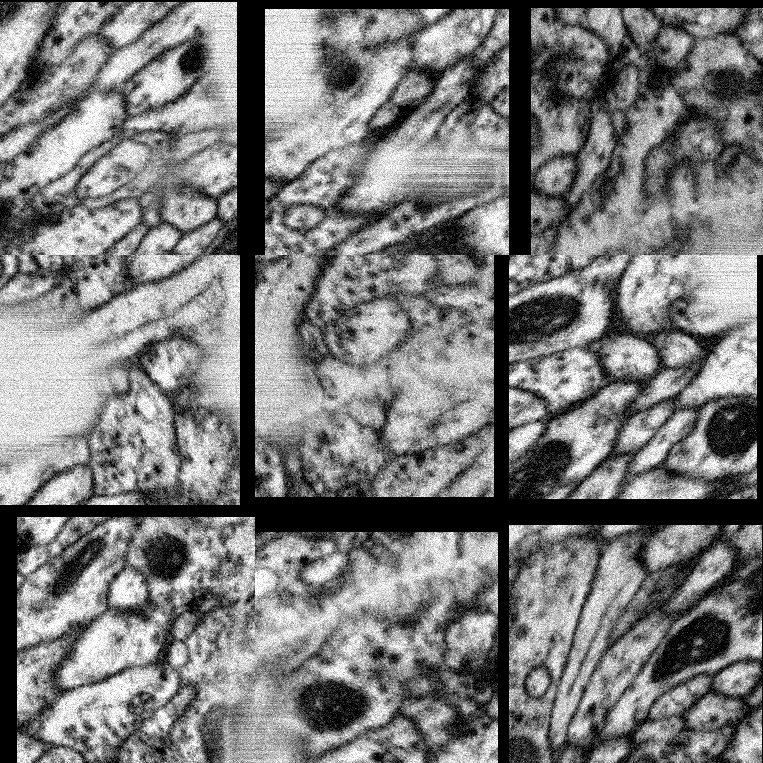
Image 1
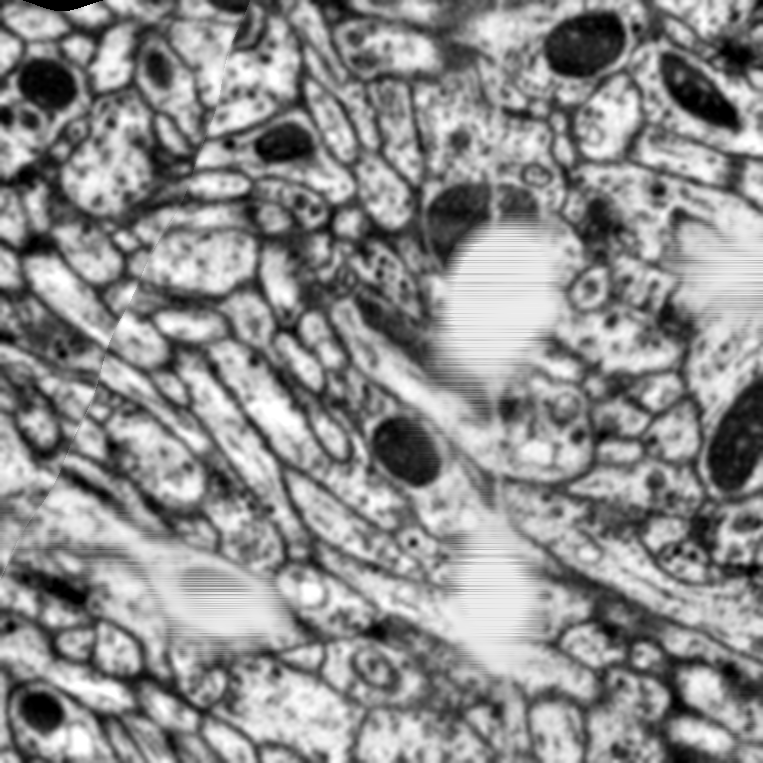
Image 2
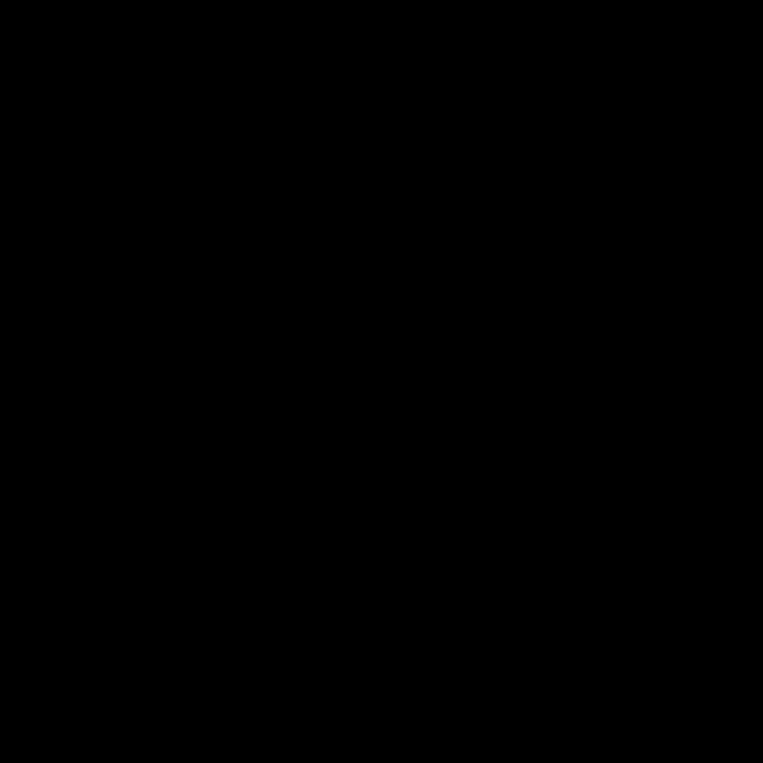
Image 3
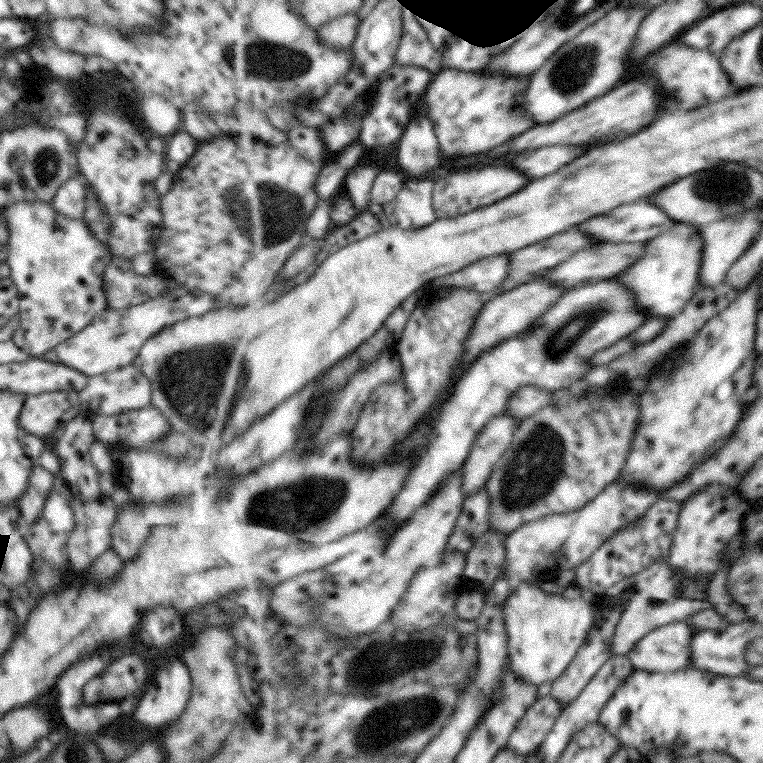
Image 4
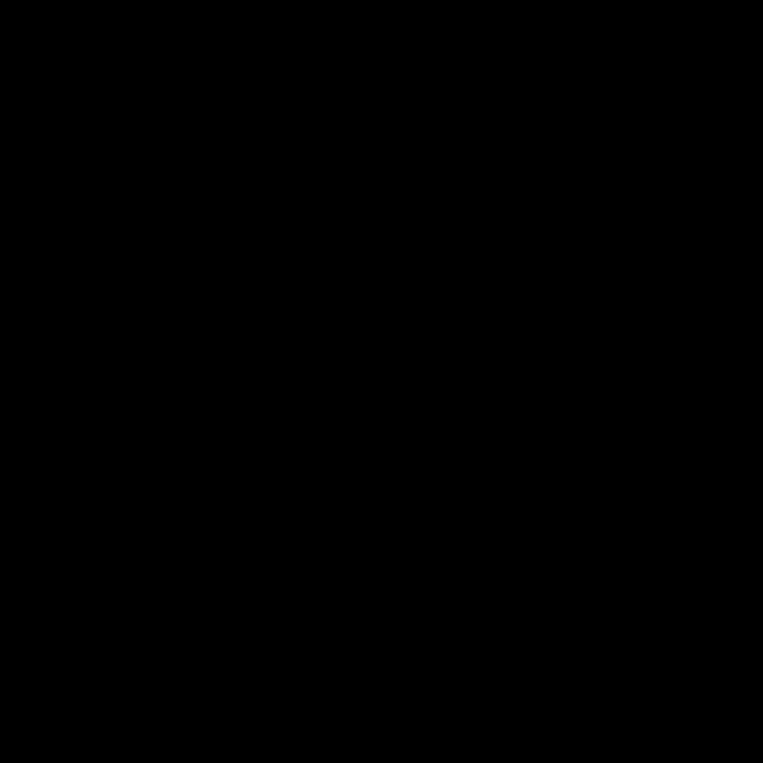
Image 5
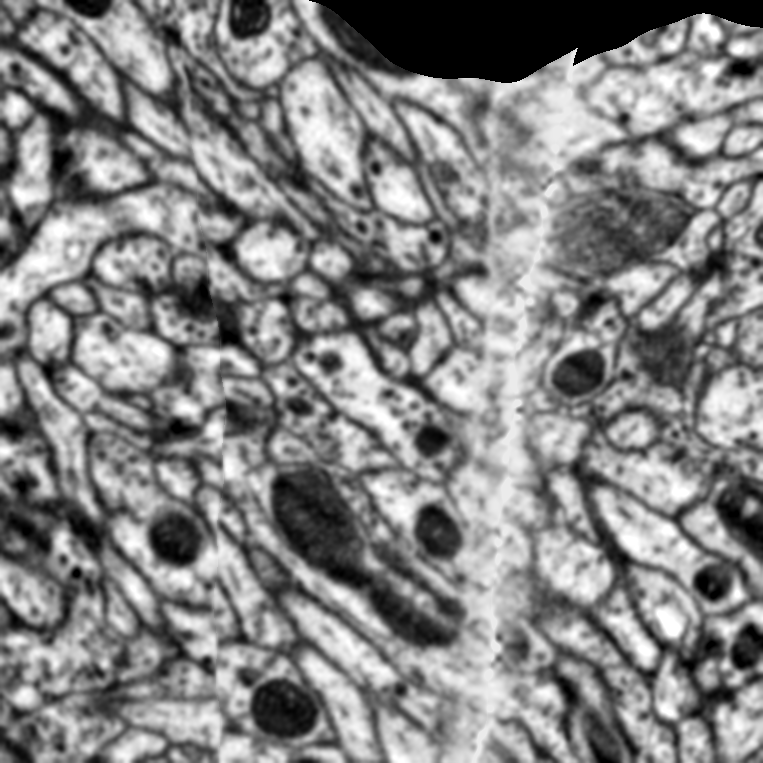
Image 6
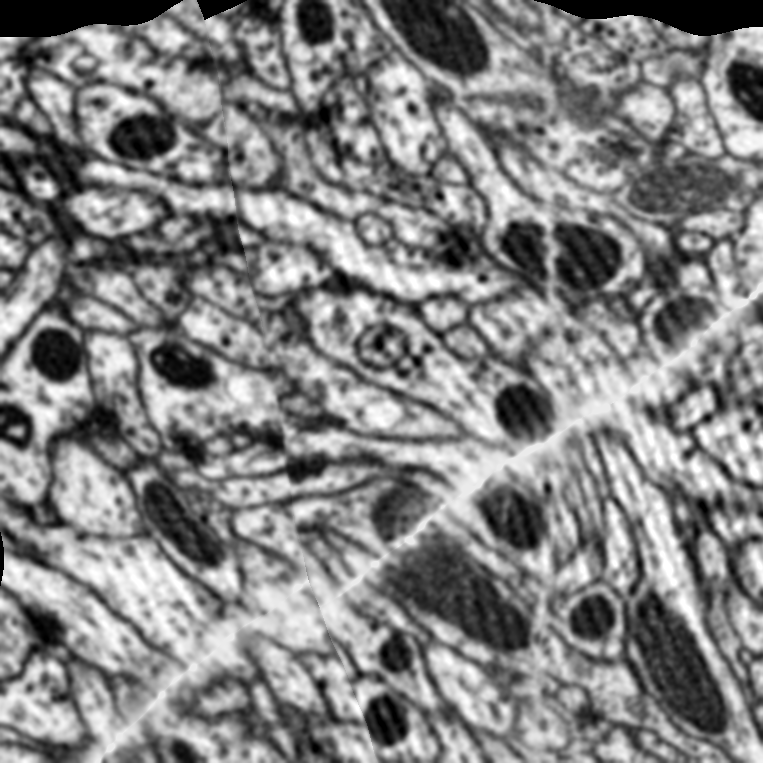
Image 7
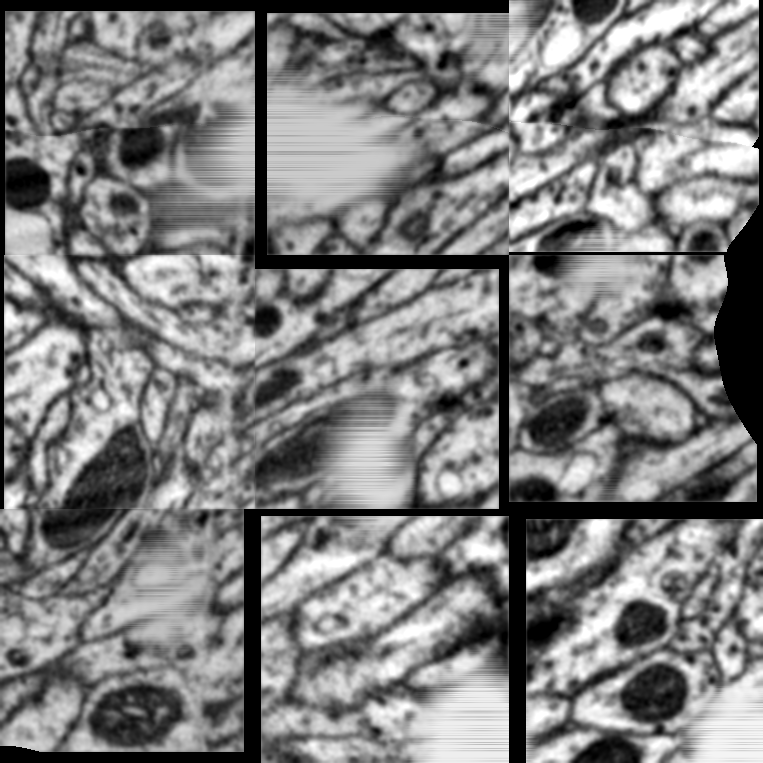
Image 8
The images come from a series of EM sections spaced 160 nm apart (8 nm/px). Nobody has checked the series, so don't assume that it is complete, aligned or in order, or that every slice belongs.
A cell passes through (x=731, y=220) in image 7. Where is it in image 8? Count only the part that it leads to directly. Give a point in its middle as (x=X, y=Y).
(x=76, y=99)

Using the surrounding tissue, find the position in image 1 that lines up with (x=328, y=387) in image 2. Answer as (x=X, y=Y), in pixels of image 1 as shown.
(x=430, y=661)

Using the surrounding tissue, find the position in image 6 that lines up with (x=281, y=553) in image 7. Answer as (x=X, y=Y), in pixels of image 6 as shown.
(x=188, y=525)

